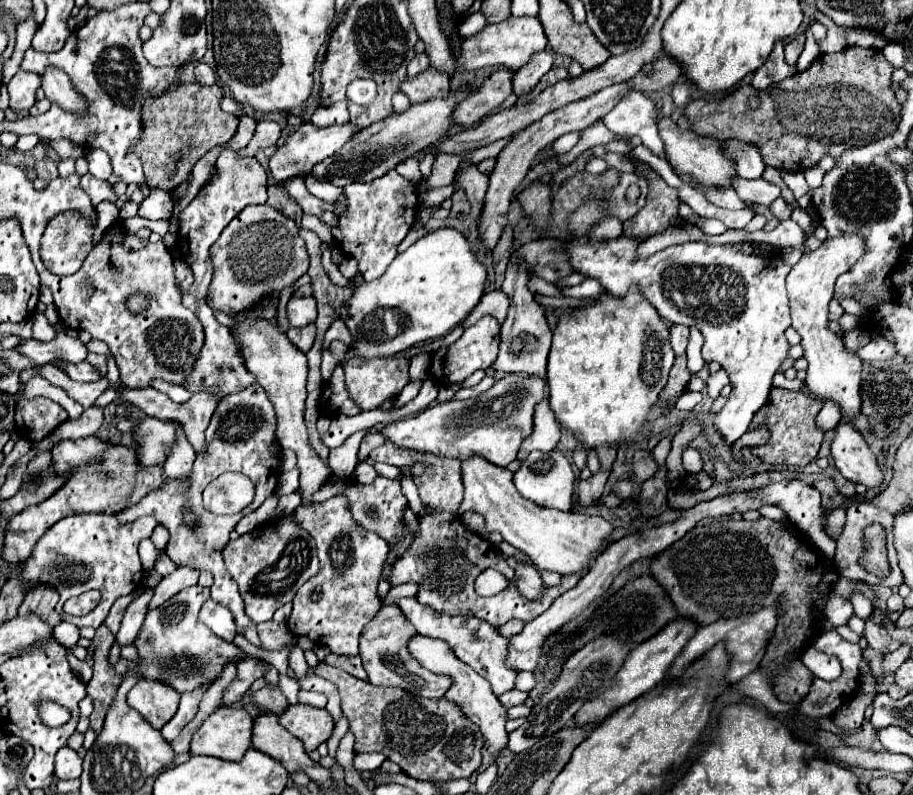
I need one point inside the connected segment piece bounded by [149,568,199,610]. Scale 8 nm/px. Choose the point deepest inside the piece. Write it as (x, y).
(174, 583)

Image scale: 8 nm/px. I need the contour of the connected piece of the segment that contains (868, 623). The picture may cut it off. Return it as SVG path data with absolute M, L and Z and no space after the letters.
M871 616L865 618L865 632L863 632L863 636L865 636L867 644L869 644L877 654L881 654L881 656L883 656L883 648L891 642L891 638L889 638L887 632L885 632L885 628L883 628L881 624L875 624L875 620L873 620Z

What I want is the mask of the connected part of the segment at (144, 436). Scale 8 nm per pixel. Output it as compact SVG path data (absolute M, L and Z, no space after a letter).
M153 416L143 418L133 430L133 440L137 442L139 464L141 466L163 466L171 446L175 444L177 424L169 420L159 420Z

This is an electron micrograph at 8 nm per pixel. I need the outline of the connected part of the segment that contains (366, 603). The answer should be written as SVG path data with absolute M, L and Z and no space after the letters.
M333 496L323 504L301 504L295 510L295 518L299 526L313 536L321 568L295 594L287 628L295 636L307 636L317 644L327 646L333 654L357 656L359 634L381 608L377 584L389 546L383 538L359 528L359 524L353 522L343 496Z

